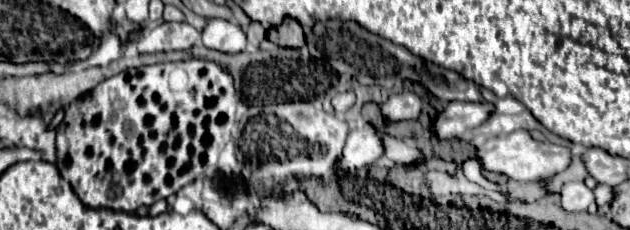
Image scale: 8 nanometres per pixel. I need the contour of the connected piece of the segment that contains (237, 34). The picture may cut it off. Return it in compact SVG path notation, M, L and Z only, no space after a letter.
M215 18L209 20L203 30L203 44L219 52L243 52L247 36L239 24Z

